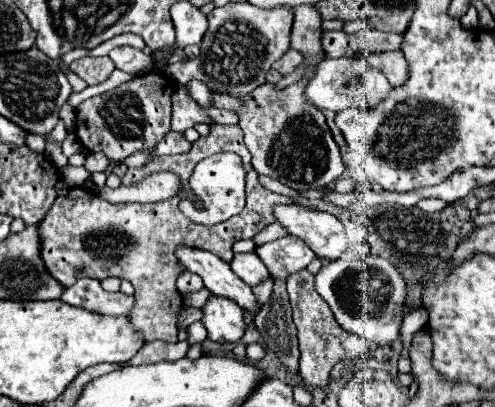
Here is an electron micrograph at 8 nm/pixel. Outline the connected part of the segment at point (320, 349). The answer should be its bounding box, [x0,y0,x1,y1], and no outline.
[287,270,369,388]

